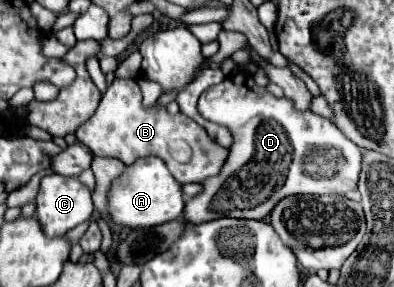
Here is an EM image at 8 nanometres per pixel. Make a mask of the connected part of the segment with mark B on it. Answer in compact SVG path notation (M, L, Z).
M114 79L114 83L102 95L94 115L76 129L76 137L80 143L92 149L94 155L116 157L126 165L132 165L140 157L156 155L166 161L170 173L182 185L202 183L208 177L216 177L230 153L184 113L170 115L166 107L144 107L140 87L134 79Z

